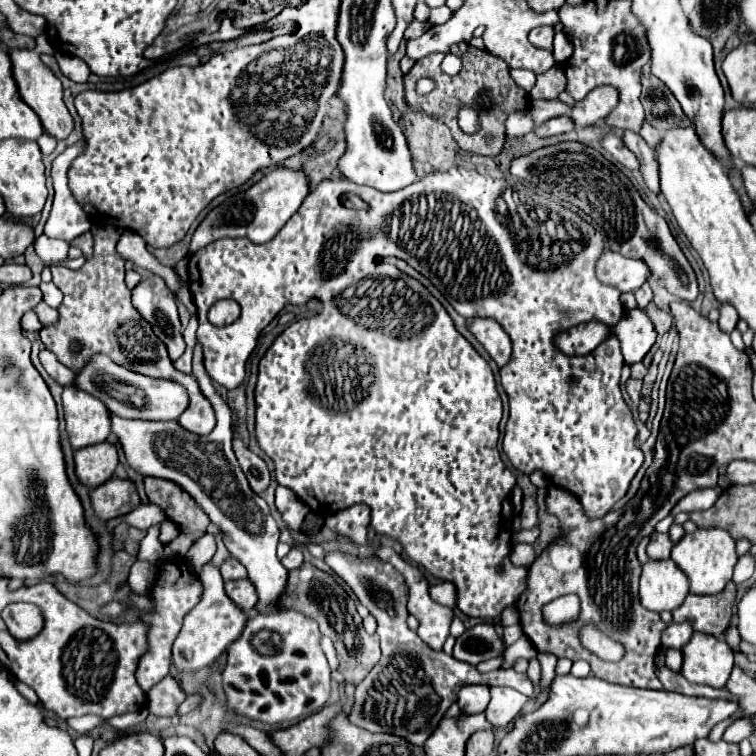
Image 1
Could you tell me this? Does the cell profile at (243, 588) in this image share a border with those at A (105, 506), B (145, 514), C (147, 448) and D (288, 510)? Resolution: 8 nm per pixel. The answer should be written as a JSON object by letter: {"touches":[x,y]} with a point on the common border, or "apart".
{"A":"apart","B":"apart","C":{"touches":[255,591]},"D":"apart"}

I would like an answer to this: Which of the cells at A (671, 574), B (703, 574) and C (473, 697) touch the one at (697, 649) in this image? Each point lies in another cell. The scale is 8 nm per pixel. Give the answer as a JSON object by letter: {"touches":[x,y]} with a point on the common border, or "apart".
{"A":"apart","B":"apart","C":"apart"}

